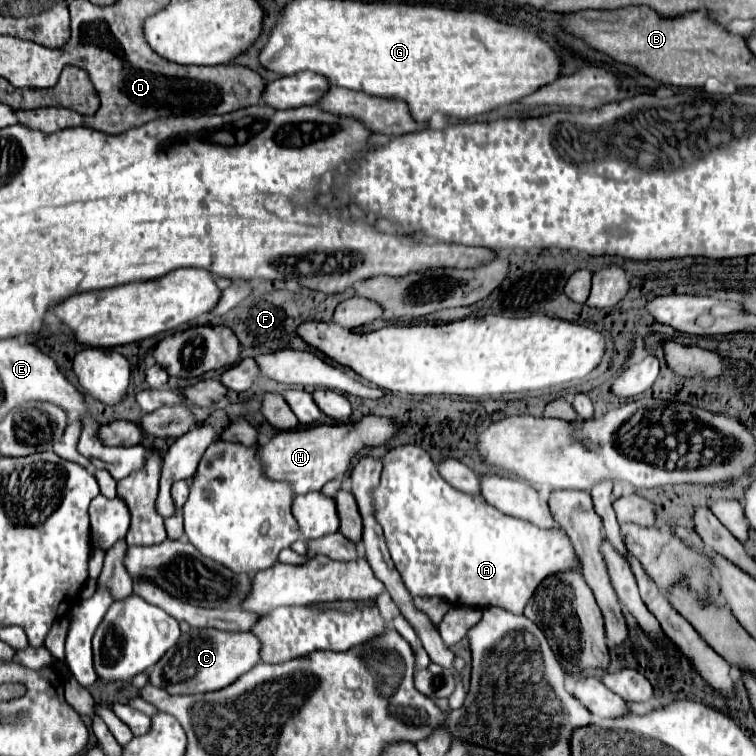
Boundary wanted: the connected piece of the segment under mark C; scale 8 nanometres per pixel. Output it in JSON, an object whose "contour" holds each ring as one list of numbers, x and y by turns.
{"contour":[[189,629,173,649,149,671,149,685,161,687,171,695,193,695,223,689,259,663,261,643,251,631,227,633,217,629]]}

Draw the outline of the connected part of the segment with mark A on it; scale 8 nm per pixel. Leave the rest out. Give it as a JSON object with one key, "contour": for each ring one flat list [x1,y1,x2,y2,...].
{"contour":[[401,445,387,451,381,483,373,491,373,513,383,527,391,559,405,587,415,597,441,597,455,605,471,607,495,605,521,615,529,597,549,573,577,567,573,545,563,531,537,529,533,523,493,509,483,497,471,497,453,489,439,477,429,453,417,445]]}

